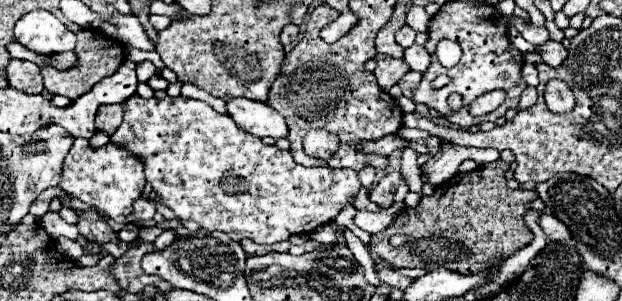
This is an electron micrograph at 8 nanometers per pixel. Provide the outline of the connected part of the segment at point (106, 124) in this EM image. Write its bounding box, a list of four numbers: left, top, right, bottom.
[94,103,124,136]

